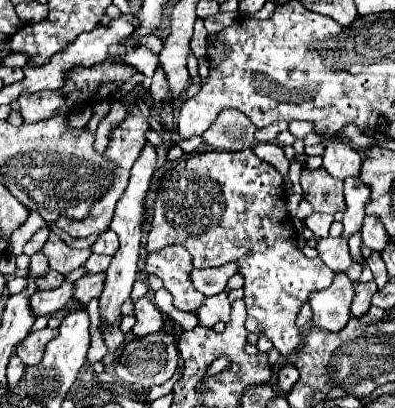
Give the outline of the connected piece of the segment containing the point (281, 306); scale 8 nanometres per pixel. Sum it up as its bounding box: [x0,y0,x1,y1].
[145,149,335,357]

